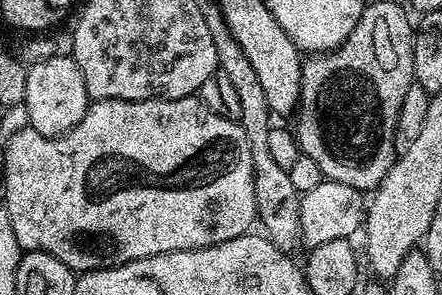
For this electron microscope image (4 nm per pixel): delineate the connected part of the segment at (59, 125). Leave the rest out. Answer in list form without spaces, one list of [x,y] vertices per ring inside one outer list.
[[[72,56],[47,58],[27,68],[27,94],[25,105],[29,115],[29,127],[44,136],[61,136],[69,132],[89,109],[87,86],[83,86],[83,74]]]

